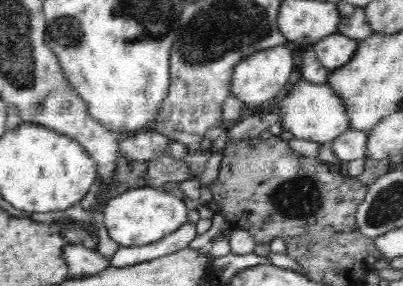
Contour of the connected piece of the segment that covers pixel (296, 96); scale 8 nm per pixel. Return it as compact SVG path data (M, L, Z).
M304 78L293 80L287 90L283 93L284 99L280 101L279 122L281 128L288 133L292 133L294 139L305 139L306 141L316 141L325 144L342 135L350 128L350 116L347 115L347 103L339 93L336 93L330 84L317 84L306 81Z

